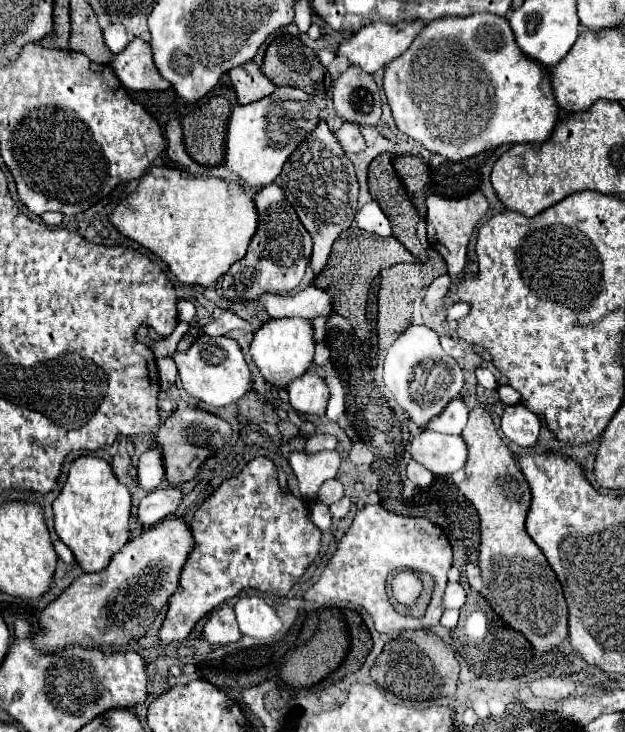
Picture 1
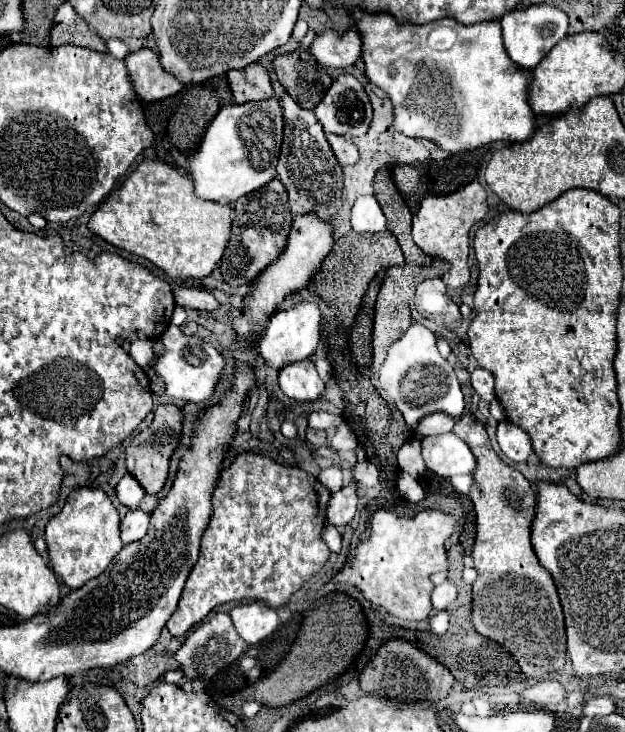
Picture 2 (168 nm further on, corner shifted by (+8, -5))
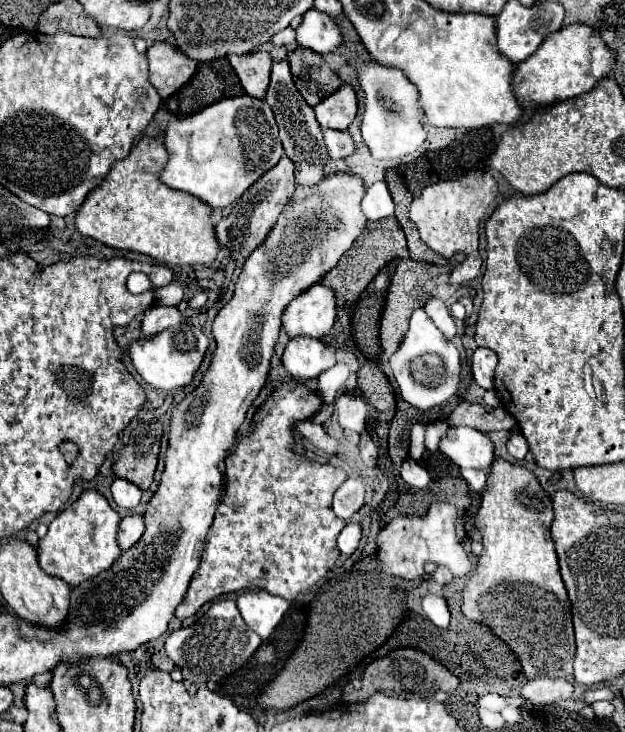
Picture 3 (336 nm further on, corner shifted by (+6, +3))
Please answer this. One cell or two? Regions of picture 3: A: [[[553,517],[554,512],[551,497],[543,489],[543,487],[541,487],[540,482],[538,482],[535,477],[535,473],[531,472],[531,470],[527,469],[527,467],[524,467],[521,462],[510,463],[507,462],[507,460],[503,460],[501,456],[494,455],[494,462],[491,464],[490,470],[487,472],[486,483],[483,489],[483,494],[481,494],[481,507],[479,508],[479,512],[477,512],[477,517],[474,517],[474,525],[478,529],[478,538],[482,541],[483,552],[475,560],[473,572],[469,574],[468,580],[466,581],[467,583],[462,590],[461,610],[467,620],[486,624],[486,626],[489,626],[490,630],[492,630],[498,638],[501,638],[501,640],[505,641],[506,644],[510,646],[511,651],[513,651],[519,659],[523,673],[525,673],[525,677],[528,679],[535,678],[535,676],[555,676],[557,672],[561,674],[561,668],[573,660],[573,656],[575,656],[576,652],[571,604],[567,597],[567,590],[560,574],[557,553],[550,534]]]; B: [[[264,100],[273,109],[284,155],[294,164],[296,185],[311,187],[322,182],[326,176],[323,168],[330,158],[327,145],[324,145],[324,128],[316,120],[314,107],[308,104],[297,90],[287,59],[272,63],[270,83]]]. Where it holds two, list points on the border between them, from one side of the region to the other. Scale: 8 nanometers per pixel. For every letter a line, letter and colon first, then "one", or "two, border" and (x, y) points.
A: one
B: one

